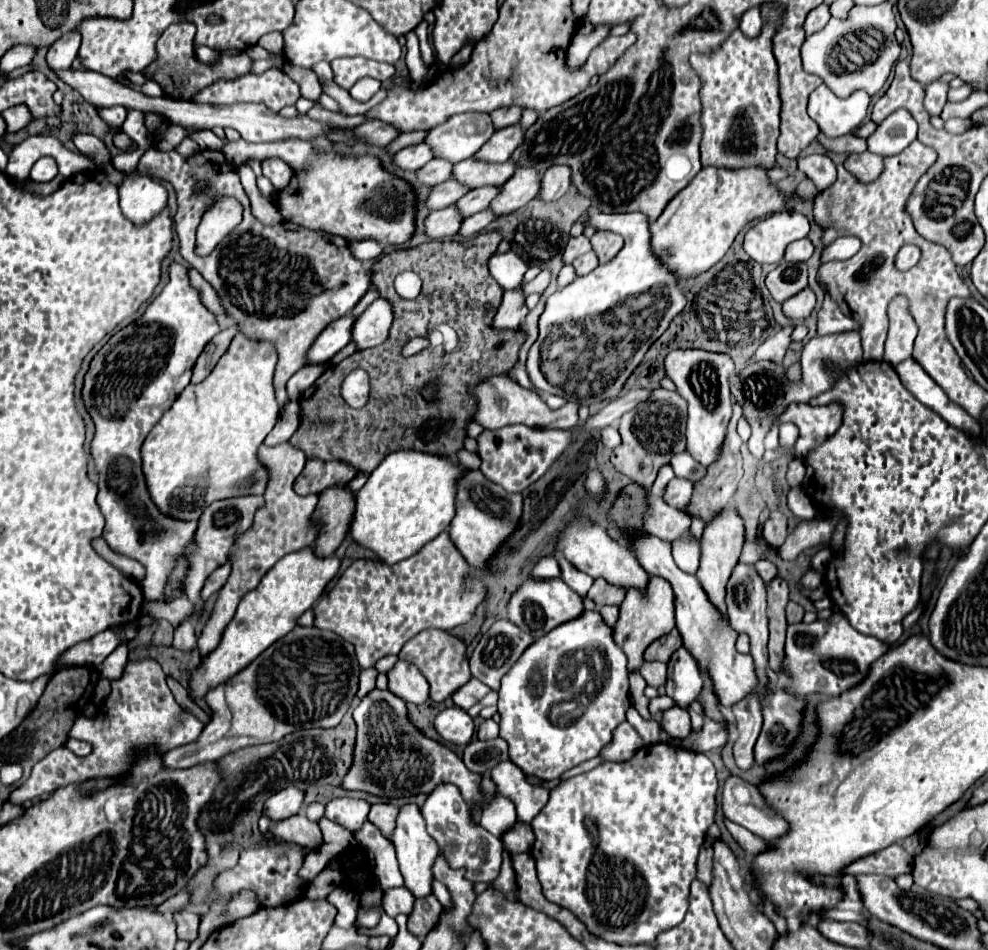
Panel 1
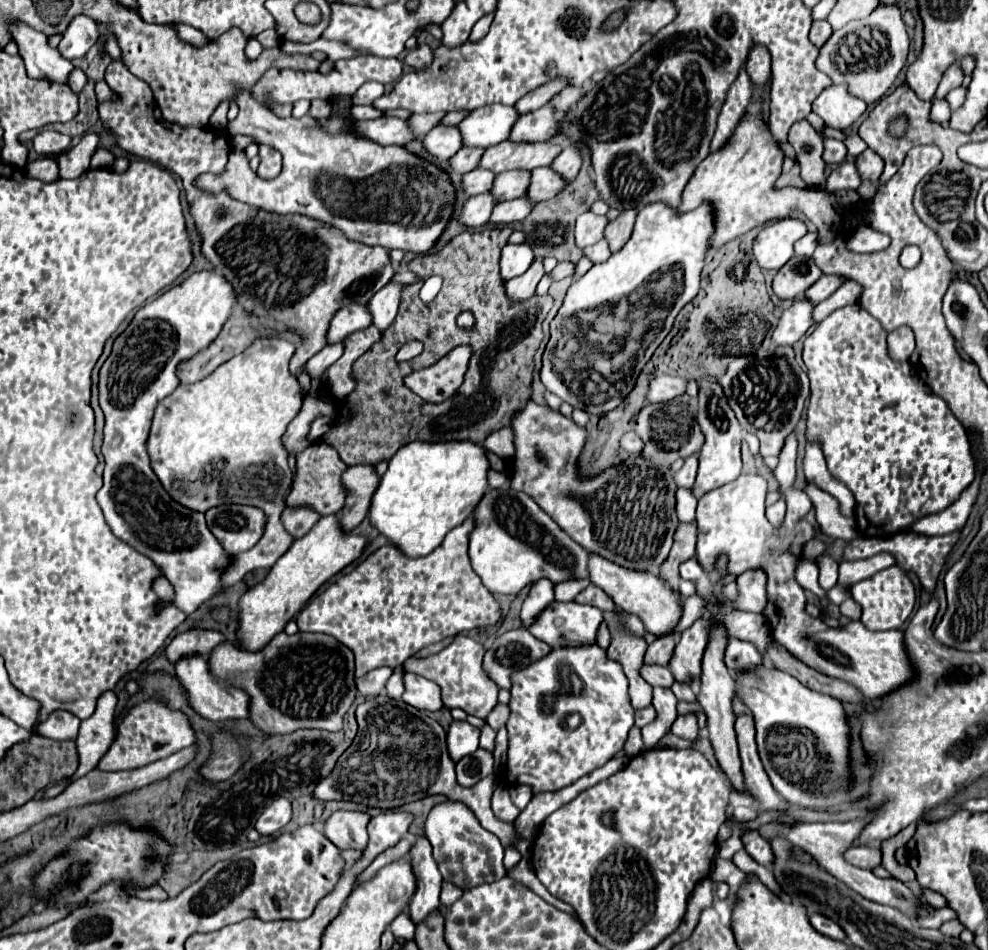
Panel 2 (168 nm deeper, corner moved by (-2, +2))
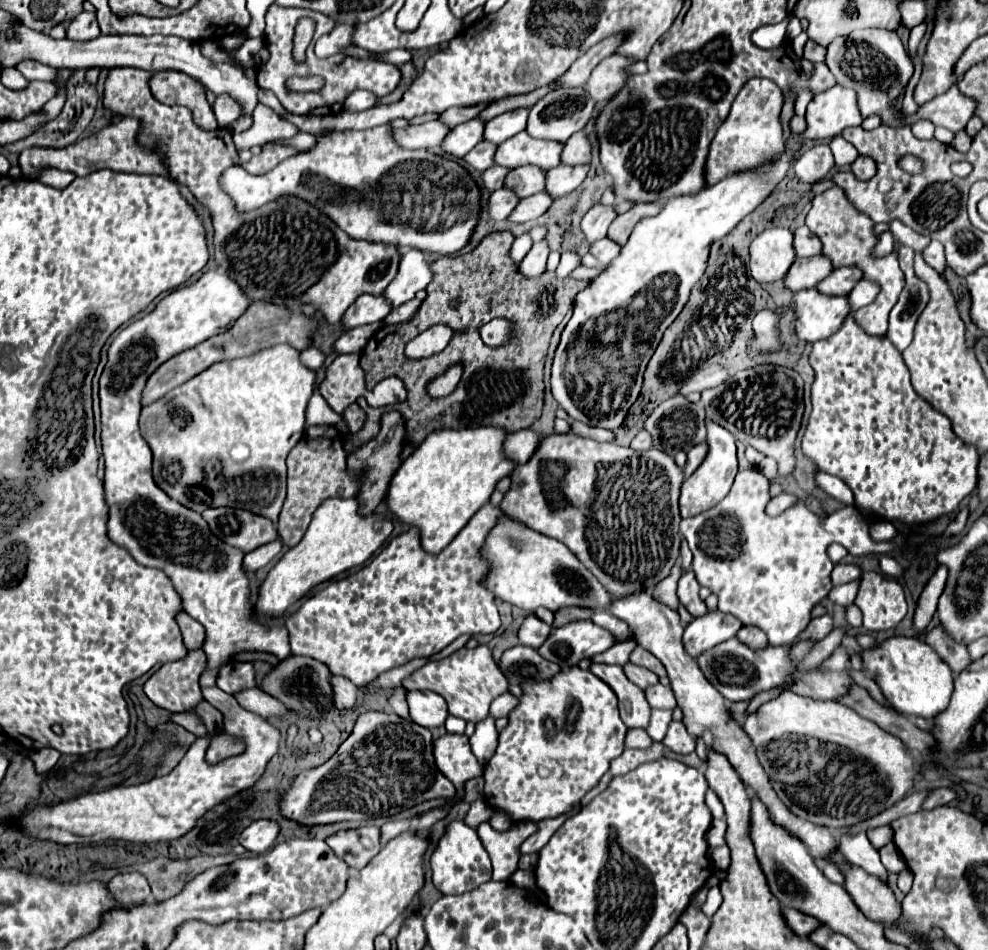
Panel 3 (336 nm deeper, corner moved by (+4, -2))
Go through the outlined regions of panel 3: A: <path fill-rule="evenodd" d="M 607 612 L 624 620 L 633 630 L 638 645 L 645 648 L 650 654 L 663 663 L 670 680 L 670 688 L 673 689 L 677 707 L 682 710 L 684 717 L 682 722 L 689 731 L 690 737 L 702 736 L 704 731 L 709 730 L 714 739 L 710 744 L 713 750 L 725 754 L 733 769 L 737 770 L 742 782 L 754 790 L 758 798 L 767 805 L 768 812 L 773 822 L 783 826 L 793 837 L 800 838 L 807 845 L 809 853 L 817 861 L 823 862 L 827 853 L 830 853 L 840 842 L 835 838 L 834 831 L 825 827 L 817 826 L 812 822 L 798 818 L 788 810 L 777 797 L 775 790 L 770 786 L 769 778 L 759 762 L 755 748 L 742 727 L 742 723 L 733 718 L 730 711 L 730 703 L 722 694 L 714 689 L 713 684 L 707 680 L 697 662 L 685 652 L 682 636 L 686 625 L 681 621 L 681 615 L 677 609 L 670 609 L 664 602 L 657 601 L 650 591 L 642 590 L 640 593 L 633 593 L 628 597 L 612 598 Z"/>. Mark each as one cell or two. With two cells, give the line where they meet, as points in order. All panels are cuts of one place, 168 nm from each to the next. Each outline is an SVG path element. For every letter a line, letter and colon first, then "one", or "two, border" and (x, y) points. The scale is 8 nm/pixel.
A: one

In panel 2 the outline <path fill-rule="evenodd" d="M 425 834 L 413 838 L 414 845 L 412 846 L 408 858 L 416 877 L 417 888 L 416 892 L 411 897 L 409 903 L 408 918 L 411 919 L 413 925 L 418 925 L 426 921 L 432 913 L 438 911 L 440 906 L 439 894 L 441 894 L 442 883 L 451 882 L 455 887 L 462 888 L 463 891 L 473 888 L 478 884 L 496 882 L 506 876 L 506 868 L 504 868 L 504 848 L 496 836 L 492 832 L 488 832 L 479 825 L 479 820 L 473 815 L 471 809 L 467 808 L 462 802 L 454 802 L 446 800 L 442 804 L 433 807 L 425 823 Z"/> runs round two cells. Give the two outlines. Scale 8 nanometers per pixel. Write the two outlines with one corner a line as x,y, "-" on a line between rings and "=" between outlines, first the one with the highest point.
446,800
433,807
425,823
425,834
432,846
432,856
445,882
463,891
478,884
496,882
506,876
504,848
492,832
479,825
471,809
462,802
=
419,836
413,838
414,845
412,846
408,858
416,877
417,888
416,892
411,897
409,903
408,918
411,919
413,925
418,925
421,922
426,921
426,918
430,917
432,913
438,911
440,906
439,894
441,894
443,878
439,873
437,862
435,862
432,856
432,846
427,837

